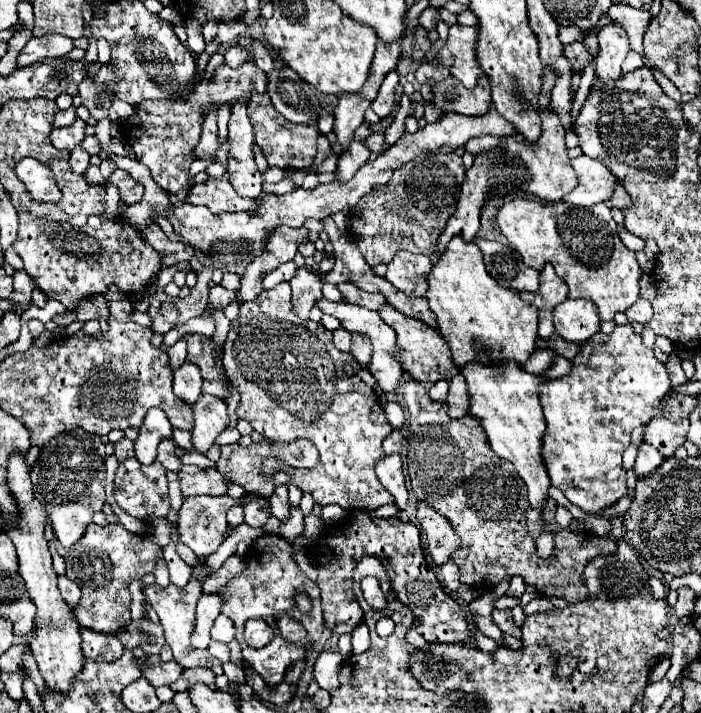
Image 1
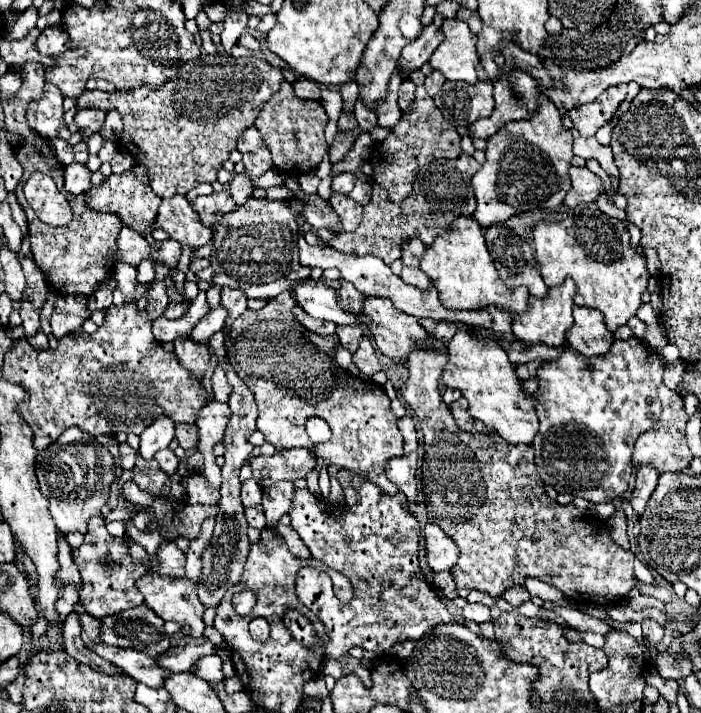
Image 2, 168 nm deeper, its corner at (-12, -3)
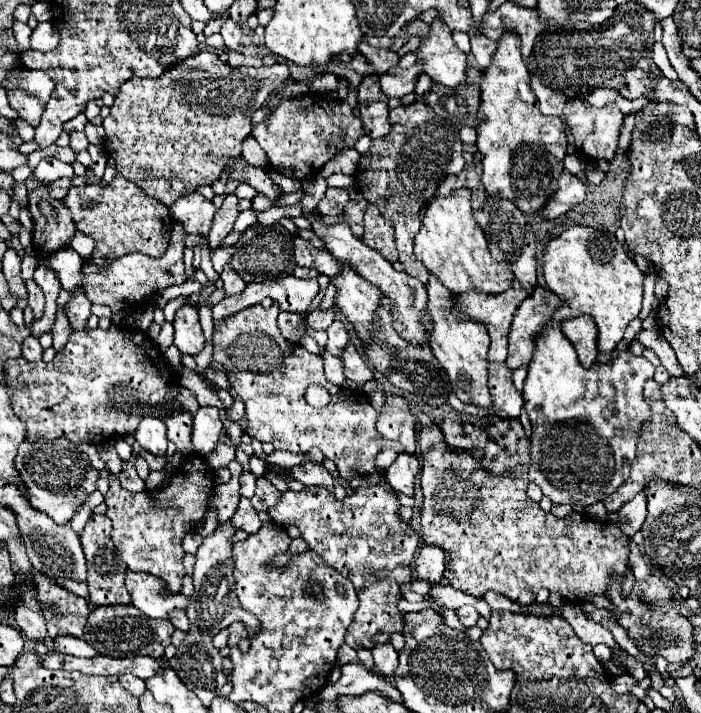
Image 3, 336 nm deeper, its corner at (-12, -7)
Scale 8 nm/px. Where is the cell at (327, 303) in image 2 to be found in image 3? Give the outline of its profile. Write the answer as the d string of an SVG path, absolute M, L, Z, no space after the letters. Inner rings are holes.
M294 275L270 281L252 281L240 295L226 297L218 305L212 307L214 323L224 321L226 317L258 305L264 297L270 297L282 311L292 313L306 313L312 299L318 295L318 281L316 279L298 279Z

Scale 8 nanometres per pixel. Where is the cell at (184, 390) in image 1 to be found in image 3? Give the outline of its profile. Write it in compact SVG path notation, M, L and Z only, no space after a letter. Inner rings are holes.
M180 307L174 319L174 345L180 349L180 353L196 355L204 347L204 341L206 339L198 321L198 307Z

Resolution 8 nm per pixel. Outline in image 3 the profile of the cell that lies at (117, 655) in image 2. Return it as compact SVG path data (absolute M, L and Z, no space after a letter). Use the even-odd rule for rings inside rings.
M72 635L56 637L56 639L54 639L54 647L56 647L60 653L74 655L74 657L96 657L96 655L98 655L84 639L78 639L78 637L72 637Z

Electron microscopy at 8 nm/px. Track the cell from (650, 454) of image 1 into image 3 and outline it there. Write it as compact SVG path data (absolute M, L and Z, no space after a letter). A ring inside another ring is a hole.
M638 493L618 511L618 527L626 537L634 537L646 519L646 495Z

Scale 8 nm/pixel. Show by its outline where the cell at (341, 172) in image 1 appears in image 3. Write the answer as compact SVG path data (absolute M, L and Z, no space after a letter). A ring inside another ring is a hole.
M326 189L326 195L320 199L318 203L318 213L320 215L340 215L346 207L346 203L350 201L346 189Z

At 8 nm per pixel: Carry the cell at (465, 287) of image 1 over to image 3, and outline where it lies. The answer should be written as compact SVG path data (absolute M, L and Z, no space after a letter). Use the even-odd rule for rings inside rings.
M458 189L448 197L436 197L428 203L422 217L422 227L414 237L414 255L434 273L444 287L454 293L478 289L484 293L502 293L512 285L512 271L506 263L492 259L482 227L476 223L470 205L472 193L468 189Z

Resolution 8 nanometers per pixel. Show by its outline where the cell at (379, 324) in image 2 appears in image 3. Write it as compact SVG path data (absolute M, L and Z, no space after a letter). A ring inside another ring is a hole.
M344 265L340 269L340 275L332 277L330 281L336 285L334 303L354 325L358 337L368 339L372 319L376 317L376 307L380 305L380 289L356 275L348 265Z

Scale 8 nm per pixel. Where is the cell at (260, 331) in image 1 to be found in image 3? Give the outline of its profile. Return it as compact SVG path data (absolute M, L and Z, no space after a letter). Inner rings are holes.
M252 305L246 311L230 315L224 323L216 323L212 333L214 353L210 367L226 373L230 383L228 393L244 401L250 437L292 453L308 453L308 447L320 447L320 451L336 463L344 479L376 473L374 457L380 449L392 447L400 453L404 447L384 439L374 429L378 413L370 405L366 393L362 395L356 389L346 391L344 387L332 385L324 377L320 355L312 355L304 347L282 337L276 325L278 313L278 305L272 305L268 311L262 305ZM308 385L326 387L332 395L330 405L324 409L310 407L304 399Z

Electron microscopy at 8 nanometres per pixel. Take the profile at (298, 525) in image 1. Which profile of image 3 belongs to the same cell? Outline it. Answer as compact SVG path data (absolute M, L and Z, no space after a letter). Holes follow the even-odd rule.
M366 481L352 493L350 499L346 501L338 501L328 489L324 487L306 487L300 493L294 491L284 491L280 497L280 503L276 507L272 507L272 511L268 511L268 515L272 517L274 523L278 525L296 525L302 531L304 541L310 545L312 551L316 551L324 563L328 563L330 567L334 567L336 571L340 571L344 577L348 577L354 585L354 589L360 595L360 607L356 611L356 619L350 625L350 631L346 635L346 643L352 649L372 649L378 643L388 643L392 633L402 633L402 613L396 609L396 603L402 599L400 595L400 585L412 579L412 563L414 563L414 551L418 547L418 535L414 533L414 529L404 523L398 517L398 499L396 493L390 487L382 487L386 483L376 483L376 485L368 485Z

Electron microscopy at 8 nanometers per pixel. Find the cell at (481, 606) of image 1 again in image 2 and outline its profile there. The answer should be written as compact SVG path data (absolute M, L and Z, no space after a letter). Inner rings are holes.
M468 603L464 607L464 613L462 613L466 619L470 621L476 621L476 623L486 623L490 621L490 609L482 603Z

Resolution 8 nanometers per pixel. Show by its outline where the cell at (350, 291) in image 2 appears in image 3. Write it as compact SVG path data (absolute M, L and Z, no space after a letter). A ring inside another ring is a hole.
M332 307L330 311L320 311L320 309L316 309L316 311L312 311L310 315L306 315L306 325L310 327L310 329L328 329L330 325L332 325L332 321L334 321L334 317L336 317L336 307Z

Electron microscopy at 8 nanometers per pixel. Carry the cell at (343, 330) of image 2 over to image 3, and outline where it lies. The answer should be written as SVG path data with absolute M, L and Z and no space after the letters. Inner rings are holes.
M334 321L334 323L326 329L326 333L328 333L326 351L332 353L334 357L338 357L338 355L344 351L346 343L348 343L348 331L346 331L344 323L342 323L342 321Z

